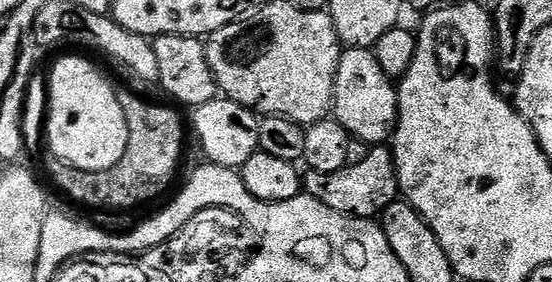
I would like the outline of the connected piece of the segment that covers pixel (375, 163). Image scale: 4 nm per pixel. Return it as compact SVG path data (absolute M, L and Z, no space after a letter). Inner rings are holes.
M385 144L374 145L366 158L359 160L359 164L344 166L339 168L339 172L320 174L309 170L303 178L303 190L309 197L319 200L319 204L327 204L327 208L340 214L346 214L352 218L376 219L399 198L392 149Z

